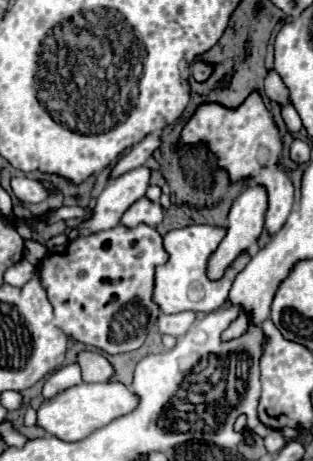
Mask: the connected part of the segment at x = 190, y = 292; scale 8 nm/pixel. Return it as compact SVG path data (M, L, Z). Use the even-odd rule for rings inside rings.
M186 226L180 230L172 230L164 236L164 248L170 254L170 260L164 266L156 268L156 304L166 312L214 312L228 300L228 290L240 270L250 262L250 252L242 252L226 270L226 276L220 280L210 280L206 276L206 264L210 254L218 248L220 240L226 236L226 228L218 226Z

